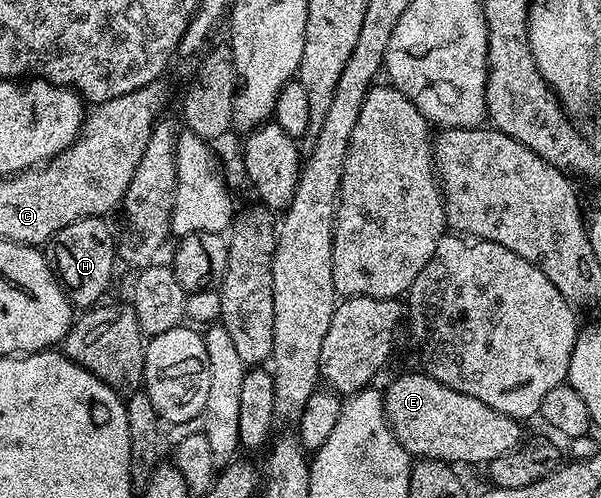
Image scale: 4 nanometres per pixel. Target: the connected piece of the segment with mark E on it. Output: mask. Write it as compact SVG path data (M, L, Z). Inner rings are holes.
M425 373L419 375L396 374L383 392L383 408L393 437L412 457L439 459L443 463L492 463L497 457L520 446L523 431L520 420L510 419L497 409L489 409L485 401L457 393L449 385L441 385Z

